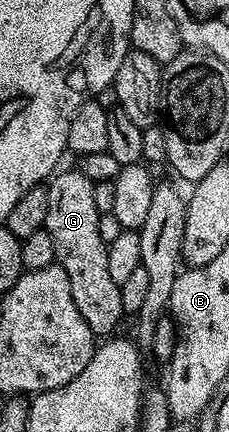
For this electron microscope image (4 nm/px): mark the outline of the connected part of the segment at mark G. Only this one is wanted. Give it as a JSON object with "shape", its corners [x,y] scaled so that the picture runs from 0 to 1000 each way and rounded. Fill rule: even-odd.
{"shape":[[[314,387],[284,400],[249,398],[205,421],[201,435],[218,472],[201,477],[192,532],[236,563],[245,611],[288,627],[288,646],[306,646],[306,683],[323,683],[323,704],[358,738],[376,738],[376,757],[393,757],[424,782],[467,782],[511,769],[507,750],[524,734],[546,731],[546,720],[524,664],[498,655],[498,646],[480,646],[472,569],[428,544],[445,498],[410,475],[410,421],[345,389]]]}

